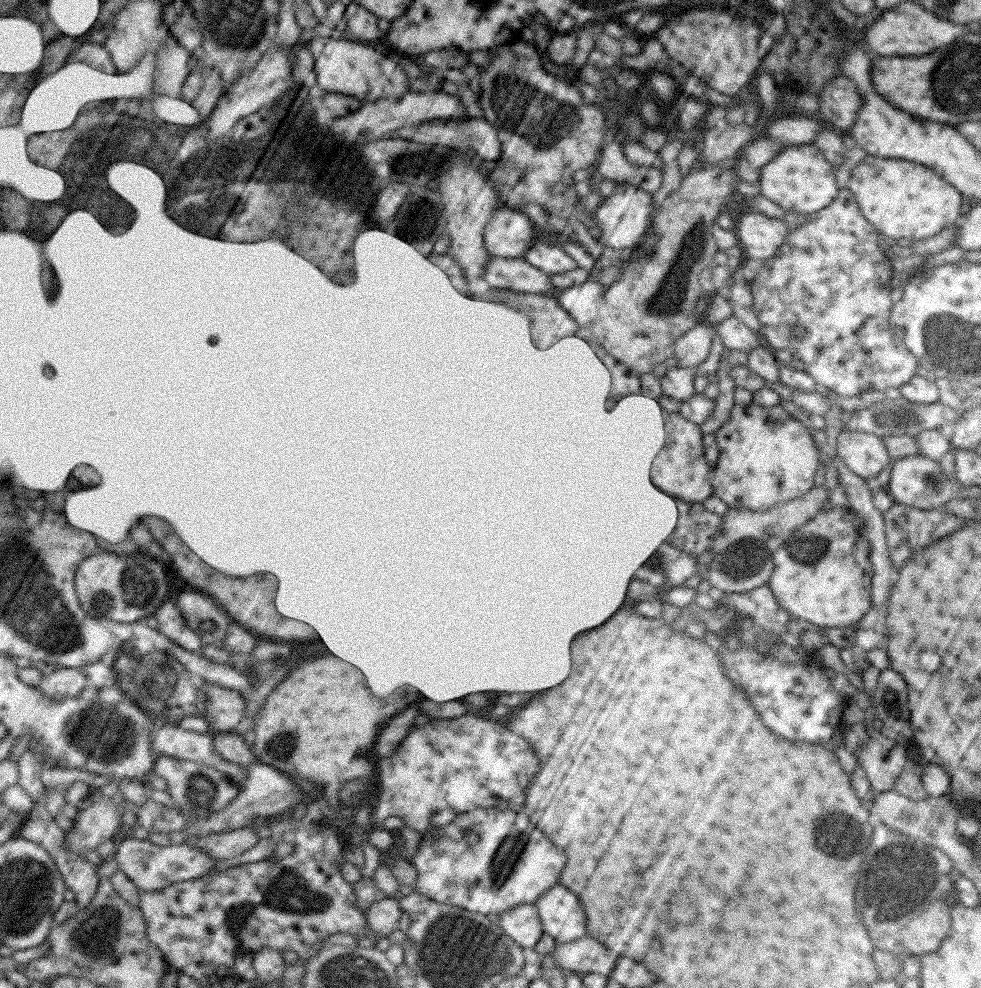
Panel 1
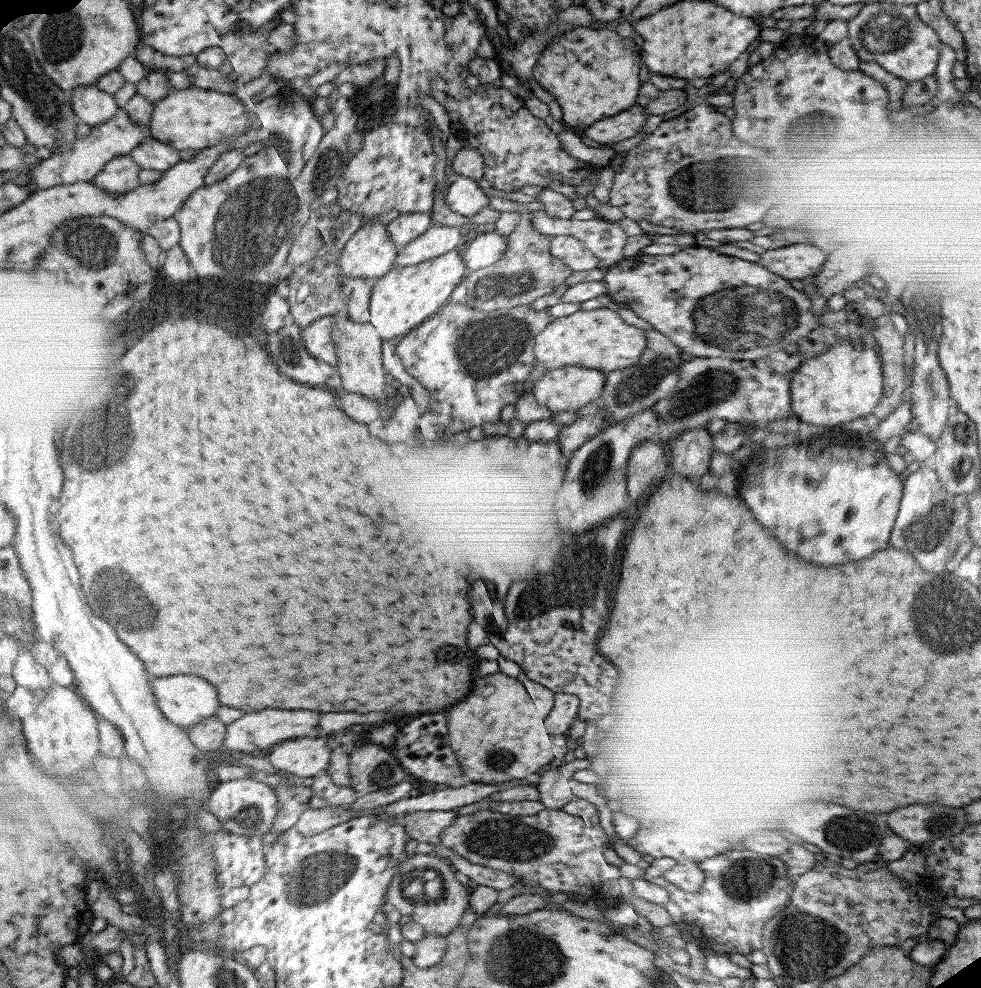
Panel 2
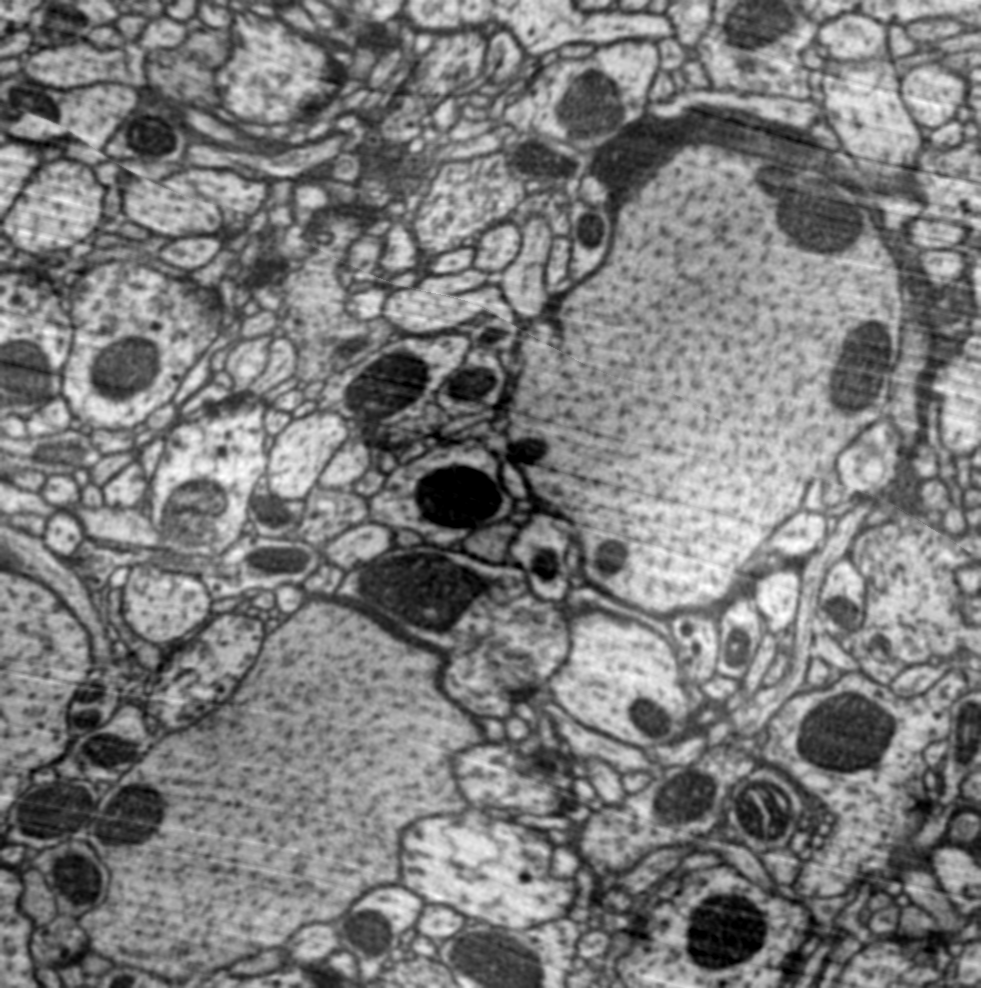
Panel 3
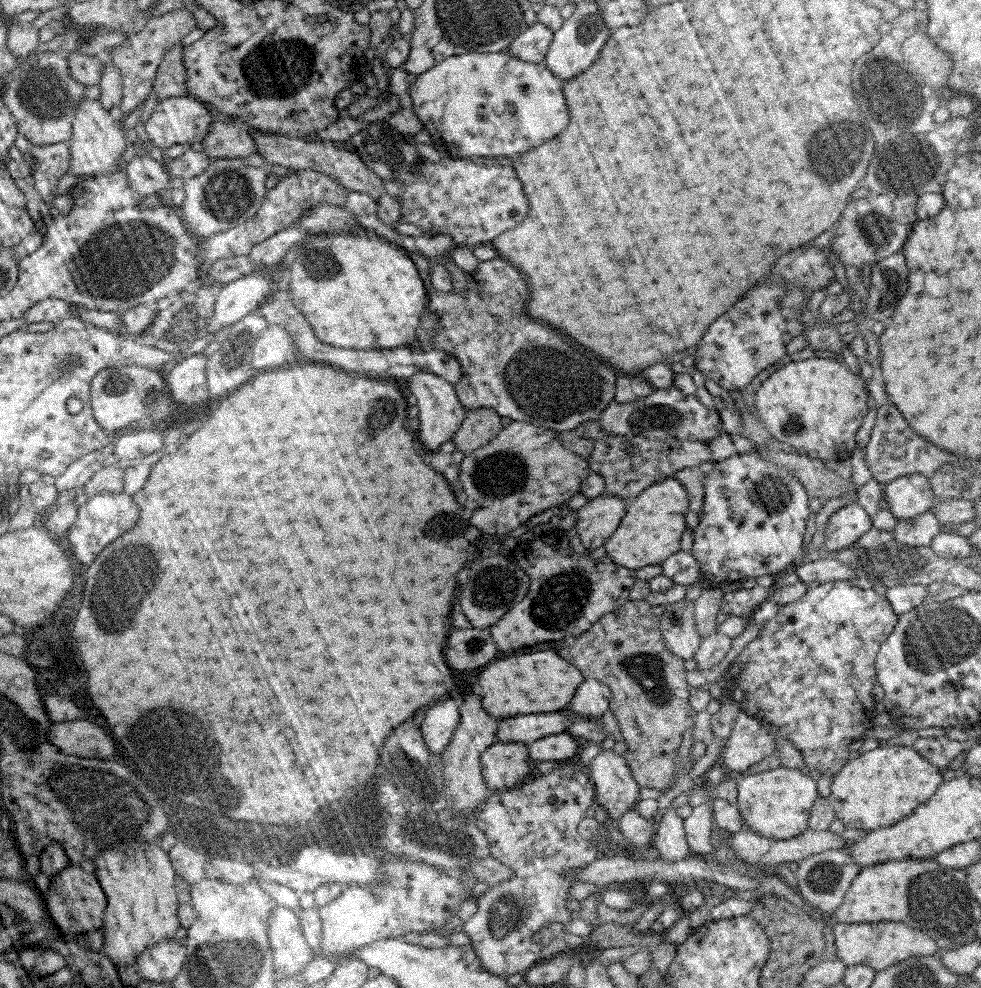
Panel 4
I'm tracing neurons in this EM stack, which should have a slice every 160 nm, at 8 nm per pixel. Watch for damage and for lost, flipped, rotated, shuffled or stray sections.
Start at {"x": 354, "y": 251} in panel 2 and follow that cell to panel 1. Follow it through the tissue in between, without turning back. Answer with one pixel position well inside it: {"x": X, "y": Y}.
{"x": 510, "y": 233}

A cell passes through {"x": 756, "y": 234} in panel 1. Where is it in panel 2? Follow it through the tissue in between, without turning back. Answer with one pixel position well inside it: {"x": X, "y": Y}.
{"x": 625, "y": 126}

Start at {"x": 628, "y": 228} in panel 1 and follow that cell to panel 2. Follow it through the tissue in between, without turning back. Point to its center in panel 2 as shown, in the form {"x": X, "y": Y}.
{"x": 463, "y": 196}

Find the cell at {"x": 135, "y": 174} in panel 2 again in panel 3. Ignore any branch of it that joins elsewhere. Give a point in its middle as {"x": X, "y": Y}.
{"x": 688, "y": 6}

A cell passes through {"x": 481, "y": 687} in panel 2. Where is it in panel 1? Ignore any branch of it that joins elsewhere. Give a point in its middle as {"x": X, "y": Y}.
{"x": 332, "y": 712}

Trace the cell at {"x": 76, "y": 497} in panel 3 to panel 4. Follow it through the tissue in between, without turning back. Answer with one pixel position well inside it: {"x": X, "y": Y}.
{"x": 919, "y": 531}

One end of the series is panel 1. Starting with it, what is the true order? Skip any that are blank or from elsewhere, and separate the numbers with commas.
1, 4, 3, 2

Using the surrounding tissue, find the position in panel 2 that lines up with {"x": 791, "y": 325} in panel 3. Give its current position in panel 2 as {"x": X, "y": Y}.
{"x": 175, "y": 535}

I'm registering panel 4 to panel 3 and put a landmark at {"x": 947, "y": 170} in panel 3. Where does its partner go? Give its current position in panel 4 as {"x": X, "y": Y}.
{"x": 52, "y": 804}

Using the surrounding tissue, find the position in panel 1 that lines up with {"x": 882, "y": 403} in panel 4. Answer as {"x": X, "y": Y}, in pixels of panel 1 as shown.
{"x": 890, "y": 581}

